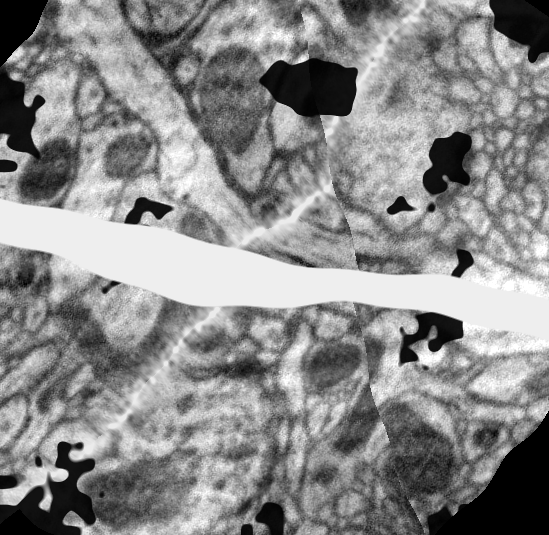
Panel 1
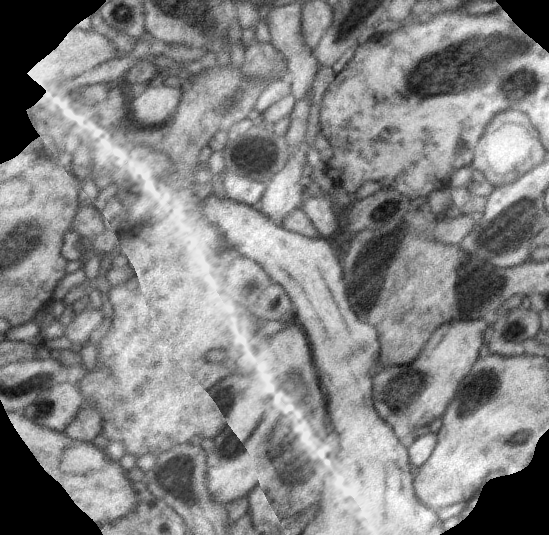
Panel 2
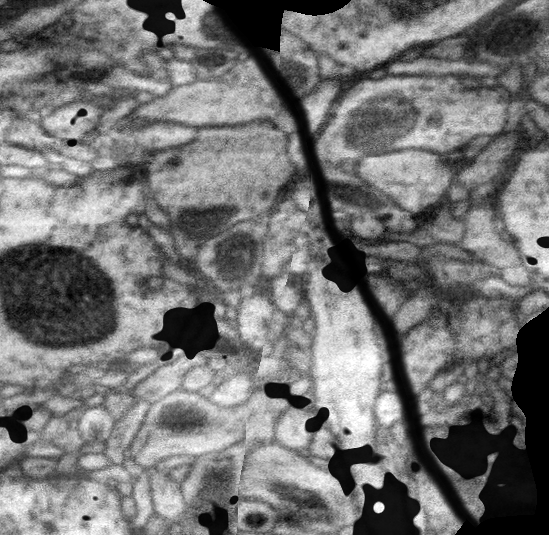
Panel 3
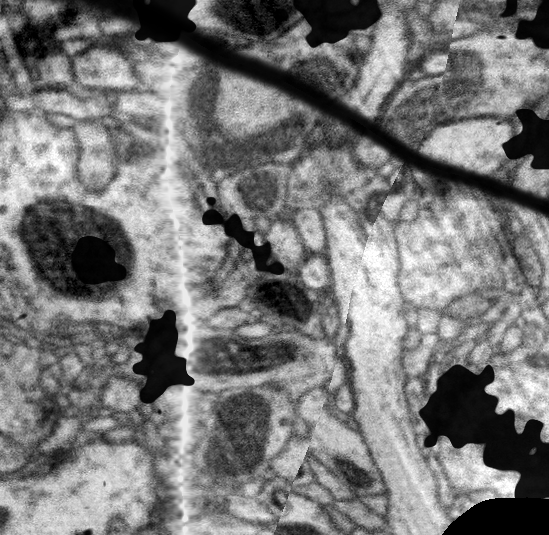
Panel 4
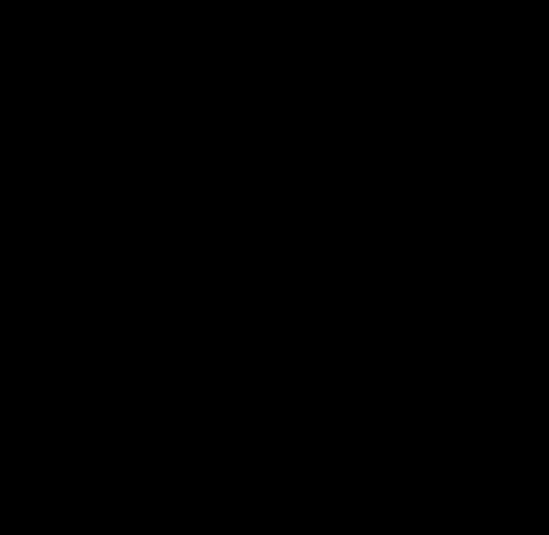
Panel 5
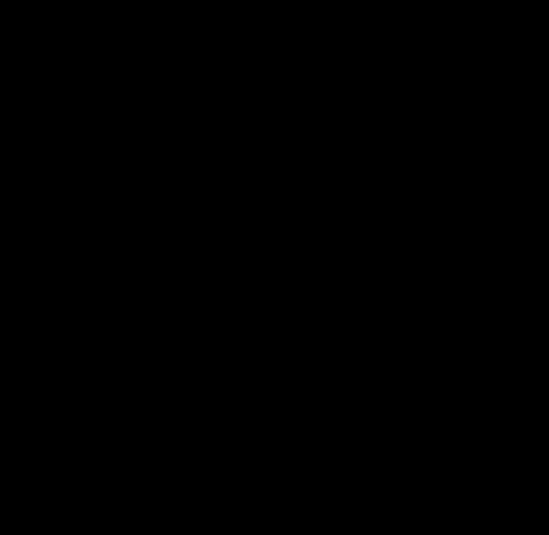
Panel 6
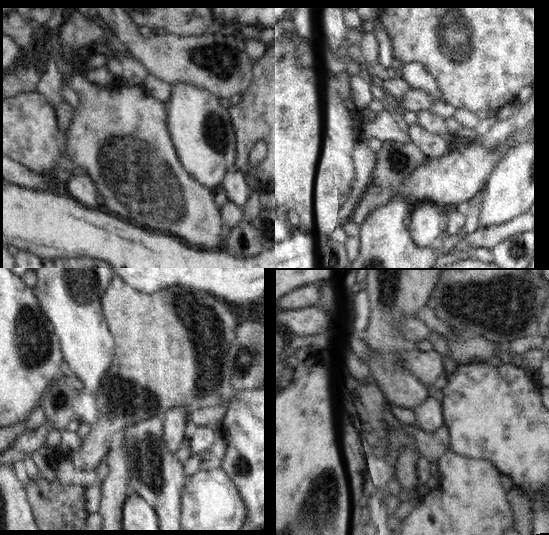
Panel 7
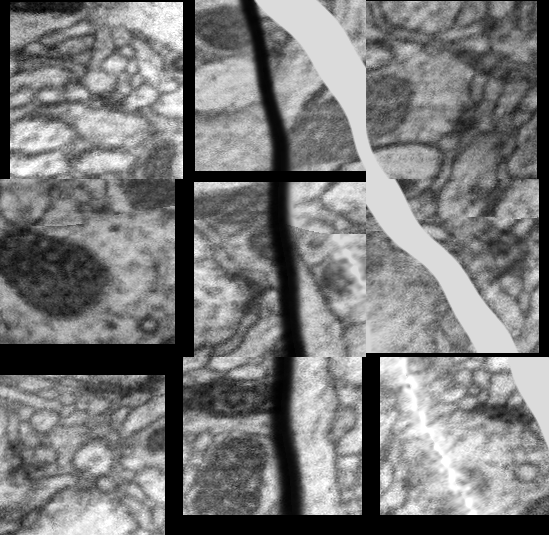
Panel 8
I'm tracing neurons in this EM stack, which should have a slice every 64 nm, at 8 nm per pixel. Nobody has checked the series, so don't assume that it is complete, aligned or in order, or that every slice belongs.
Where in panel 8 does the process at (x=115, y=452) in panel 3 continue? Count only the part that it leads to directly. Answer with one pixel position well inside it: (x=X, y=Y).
(x=143, y=416)

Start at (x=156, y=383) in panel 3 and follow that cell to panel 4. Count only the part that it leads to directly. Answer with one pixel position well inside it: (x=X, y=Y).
(x=234, y=290)

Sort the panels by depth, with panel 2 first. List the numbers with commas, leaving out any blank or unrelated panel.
2, 7, 1, 8, 4, 3

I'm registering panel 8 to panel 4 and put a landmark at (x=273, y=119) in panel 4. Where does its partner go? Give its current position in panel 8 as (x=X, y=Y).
(x=237, y=188)

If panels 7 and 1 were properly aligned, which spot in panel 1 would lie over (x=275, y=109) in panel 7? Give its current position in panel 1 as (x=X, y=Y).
(x=395, y=74)

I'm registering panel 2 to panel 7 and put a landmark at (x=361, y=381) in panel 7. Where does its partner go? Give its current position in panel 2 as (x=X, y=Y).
(x=328, y=57)

